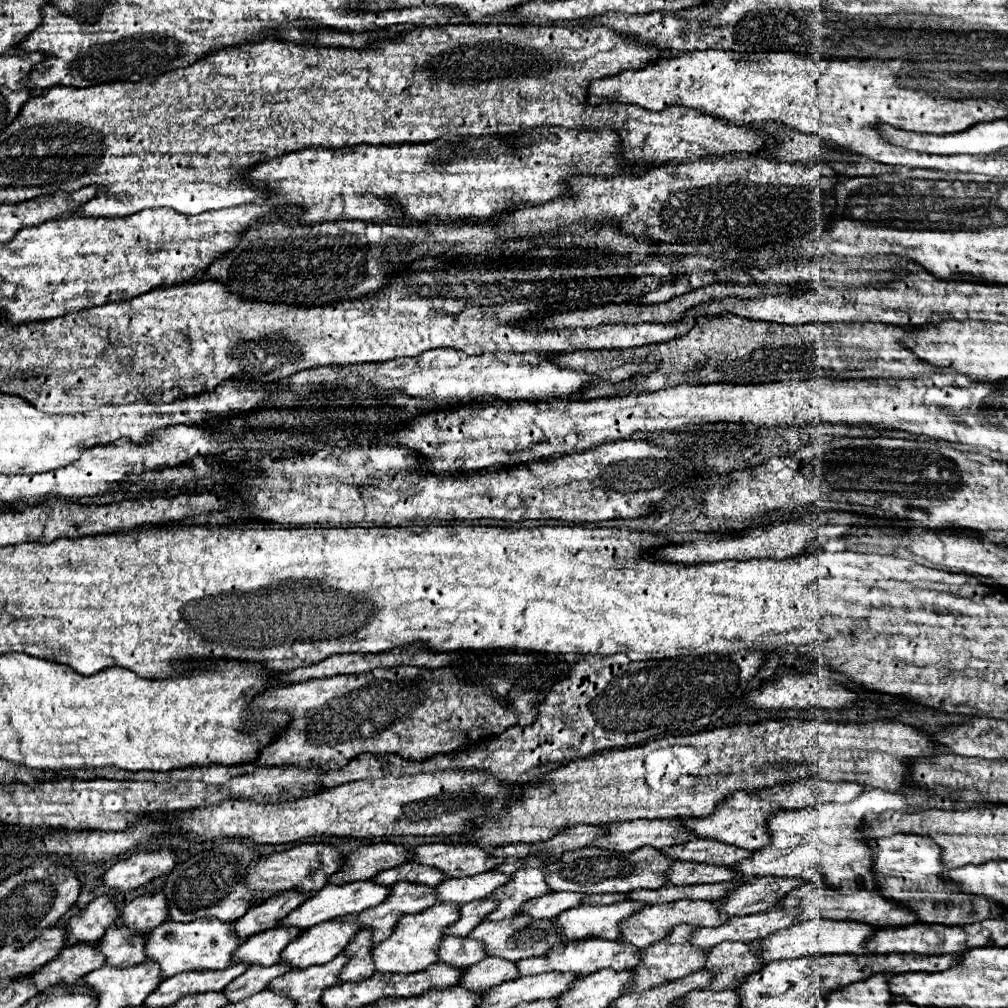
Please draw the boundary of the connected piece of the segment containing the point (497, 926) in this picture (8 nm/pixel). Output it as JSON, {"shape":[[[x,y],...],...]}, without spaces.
{"shape":[[[523,914],[501,920],[501,922],[481,922],[469,934],[469,938],[479,940],[485,946],[487,956],[499,956],[499,958],[505,958],[505,960],[511,960],[511,962],[517,962],[517,960],[529,958],[529,956],[543,956],[543,954],[547,954],[547,950],[553,944],[563,942],[559,938],[557,926],[551,920],[535,920],[535,918],[523,916]]]}

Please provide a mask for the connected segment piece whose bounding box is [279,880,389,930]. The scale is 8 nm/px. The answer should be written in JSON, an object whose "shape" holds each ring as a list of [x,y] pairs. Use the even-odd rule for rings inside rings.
{"shape":[[[371,880],[367,882],[351,882],[351,884],[343,884],[343,886],[333,886],[327,884],[323,886],[315,896],[307,898],[297,910],[293,910],[289,916],[285,916],[279,926],[295,926],[299,930],[309,930],[315,924],[339,918],[339,916],[347,916],[347,914],[359,914],[375,904],[381,904],[385,898],[389,896],[389,888],[383,888],[379,884],[373,884]]]}

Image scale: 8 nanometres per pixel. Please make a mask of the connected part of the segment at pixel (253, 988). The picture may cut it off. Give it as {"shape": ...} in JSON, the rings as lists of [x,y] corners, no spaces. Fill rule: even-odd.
{"shape":[[[273,964],[273,966],[249,966],[247,972],[243,972],[239,978],[235,978],[227,988],[227,1000],[229,1004],[235,1004],[255,992],[261,992],[273,978],[283,976],[289,970],[285,964]]]}

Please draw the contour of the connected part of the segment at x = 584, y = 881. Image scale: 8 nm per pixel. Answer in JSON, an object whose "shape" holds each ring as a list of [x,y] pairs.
{"shape":[[[577,848],[575,852],[563,852],[563,856],[545,866],[547,886],[551,892],[581,892],[581,894],[605,894],[605,892],[631,892],[637,888],[661,888],[667,884],[665,872],[673,864],[655,848],[639,848],[635,852],[609,852],[597,848]]]}

